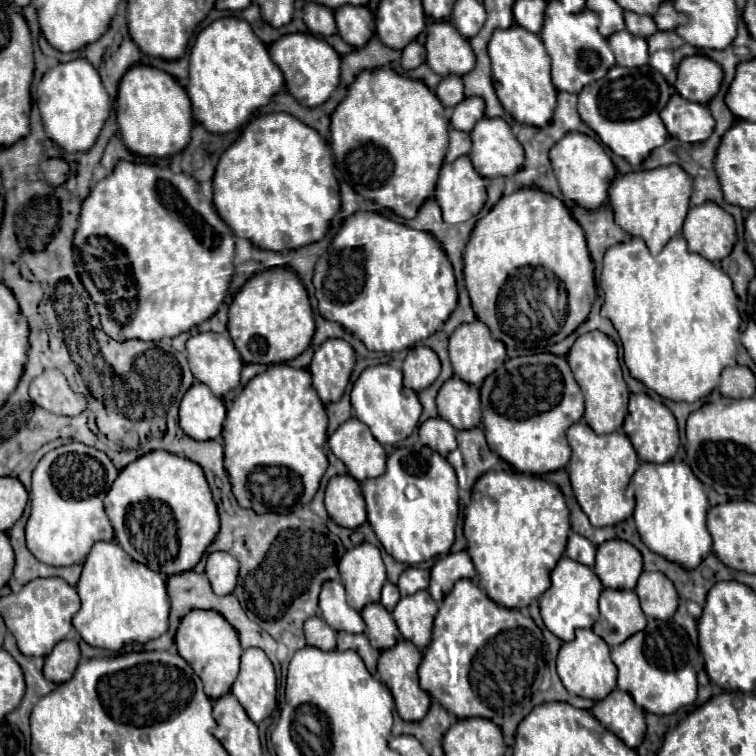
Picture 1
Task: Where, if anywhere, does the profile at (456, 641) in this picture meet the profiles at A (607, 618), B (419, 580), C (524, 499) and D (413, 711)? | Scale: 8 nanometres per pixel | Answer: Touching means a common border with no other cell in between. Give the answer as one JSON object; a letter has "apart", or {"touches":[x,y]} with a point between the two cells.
{"A":"apart","B":"apart","C":{"touches":[495,601]},"D":{"touches":[418,679]}}

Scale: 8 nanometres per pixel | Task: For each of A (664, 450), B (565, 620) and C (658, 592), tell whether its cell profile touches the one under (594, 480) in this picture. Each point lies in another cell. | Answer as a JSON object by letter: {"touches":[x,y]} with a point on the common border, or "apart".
{"A":{"touches":[631,444]},"B":"apart","C":"apart"}

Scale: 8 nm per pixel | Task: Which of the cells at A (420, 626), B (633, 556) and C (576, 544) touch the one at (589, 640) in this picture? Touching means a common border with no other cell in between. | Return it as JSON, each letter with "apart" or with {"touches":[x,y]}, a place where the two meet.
{"A":"apart","B":"apart","C":"apart"}

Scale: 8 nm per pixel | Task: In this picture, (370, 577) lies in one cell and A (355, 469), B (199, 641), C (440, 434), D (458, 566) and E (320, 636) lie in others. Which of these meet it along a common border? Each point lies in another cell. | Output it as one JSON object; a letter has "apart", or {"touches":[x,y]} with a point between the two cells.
{"A":"apart","B":"apart","C":"apart","D":"apart","E":"apart"}

